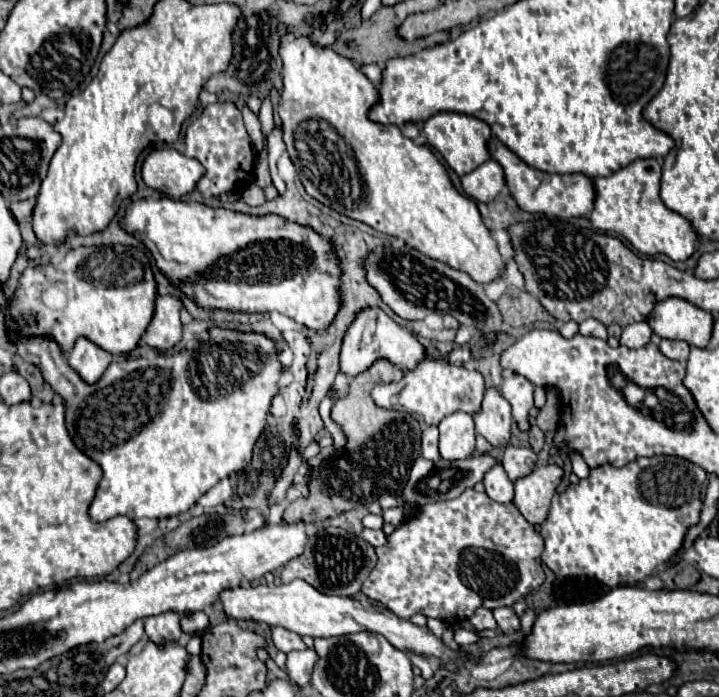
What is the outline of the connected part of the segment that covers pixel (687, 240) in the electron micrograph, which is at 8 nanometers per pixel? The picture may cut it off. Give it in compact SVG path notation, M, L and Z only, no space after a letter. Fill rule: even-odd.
M654 158L636 160L612 176L594 178L596 202L590 222L602 232L616 232L624 236L640 254L666 254L674 262L682 262L696 252L698 234L684 216L664 206L660 200L660 178L662 164Z

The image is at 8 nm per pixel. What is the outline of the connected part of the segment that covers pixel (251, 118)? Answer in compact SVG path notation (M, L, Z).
M248 106L242 108L242 116L244 116L244 124L246 124L246 130L248 130L248 136L250 136L250 142L254 146L256 152L260 152L264 148L264 134L262 134L262 126L260 126L260 120L256 114L252 114L248 110Z

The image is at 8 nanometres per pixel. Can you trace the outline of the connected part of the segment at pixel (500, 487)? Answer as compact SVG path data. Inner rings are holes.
M496 464L496 468L490 468L484 474L482 484L486 488L486 494L492 500L496 500L496 502L512 502L512 498L514 498L514 484L506 476L502 464Z

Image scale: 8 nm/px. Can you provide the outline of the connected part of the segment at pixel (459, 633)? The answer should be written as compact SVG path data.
M454 628L454 640L460 644L460 646L466 646L466 644L472 644L478 640L478 636L470 630L464 630L464 628Z

